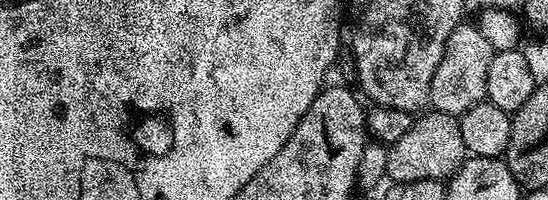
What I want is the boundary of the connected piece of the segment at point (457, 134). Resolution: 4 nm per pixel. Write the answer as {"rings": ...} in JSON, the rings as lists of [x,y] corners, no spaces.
{"rings":[[[428,110],[417,115],[410,130],[407,130],[406,134],[394,141],[393,144],[387,145],[387,149],[388,170],[386,176],[389,181],[398,184],[418,182],[419,180],[447,181],[464,165],[464,161],[469,155],[462,142],[459,119],[451,116],[450,113],[435,110]]]}

